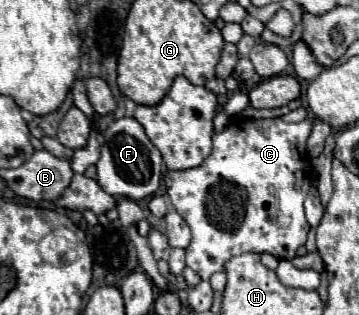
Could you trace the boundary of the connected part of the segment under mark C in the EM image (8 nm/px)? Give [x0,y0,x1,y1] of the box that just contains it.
[164,118,312,280]

